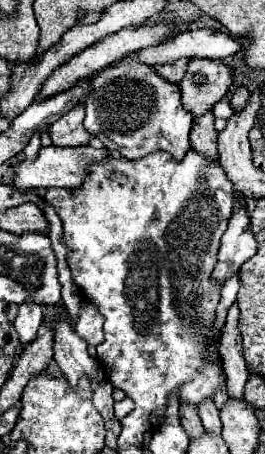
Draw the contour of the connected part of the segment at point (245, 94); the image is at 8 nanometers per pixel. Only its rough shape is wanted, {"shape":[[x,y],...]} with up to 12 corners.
{"shape":[[237,89],[231,97],[233,111],[243,111],[249,101],[249,91]]}

